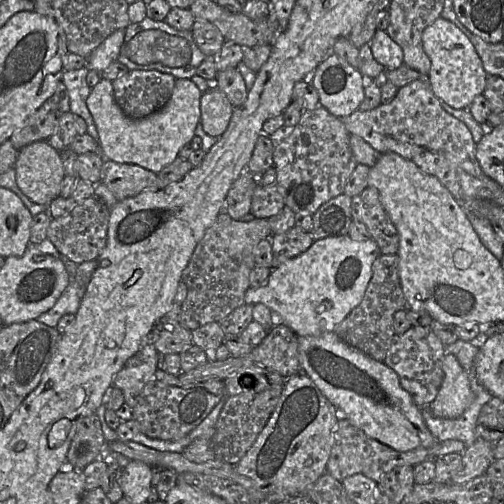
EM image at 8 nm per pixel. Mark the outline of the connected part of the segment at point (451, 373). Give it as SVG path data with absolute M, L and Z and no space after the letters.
M445 353L442 368L444 373L442 384L428 408L435 417L457 418L465 412L474 399L468 372L450 353Z

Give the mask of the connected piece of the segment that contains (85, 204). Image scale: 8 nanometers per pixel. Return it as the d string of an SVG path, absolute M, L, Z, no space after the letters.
M95 196L76 203L68 214L51 219L47 229L47 239L61 256L65 256L76 264L97 260L107 244L110 210Z

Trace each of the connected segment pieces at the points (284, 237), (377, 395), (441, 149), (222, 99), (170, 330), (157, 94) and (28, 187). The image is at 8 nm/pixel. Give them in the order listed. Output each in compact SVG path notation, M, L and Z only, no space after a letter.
M294 226L287 232L272 235L272 269L305 252L314 242L310 233Z
M334 331L318 336L298 337L298 354L301 370L311 378L336 408L340 408L345 413L346 419L352 425L360 428L369 437L401 452L418 447L430 447L438 441L427 428L421 408L401 386L398 375L385 363L345 343Z
M420 79L402 86L394 99L387 104L380 104L372 110L357 109L351 115L340 118L348 132L364 139L380 154L393 152L401 157L414 162L421 171L435 176L441 184L452 194L459 202L464 203L462 190L459 183L459 169L464 169L472 176L487 176L481 169L476 159L476 143L467 126L447 113L441 106L440 100L434 95L430 84Z
M217 81L202 94L200 109L200 123L204 131L213 137L222 136L229 125L234 107L224 92L218 88Z
M181 325L154 326L151 343L163 354L180 354L193 345L191 331Z
M129 70L112 81L114 98L132 119L144 118L170 99L176 78L157 70Z
M36 141L25 146L18 152L15 176L26 197L48 206L60 195L65 177L60 152L48 141Z

